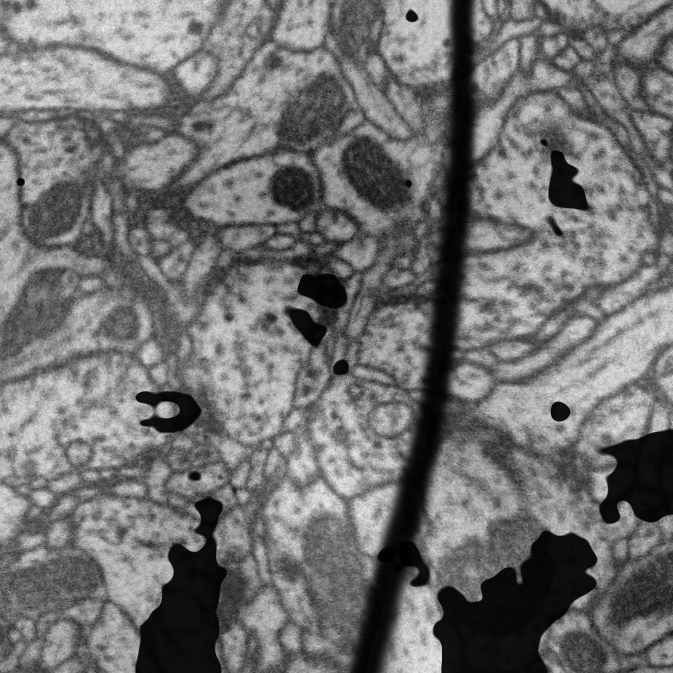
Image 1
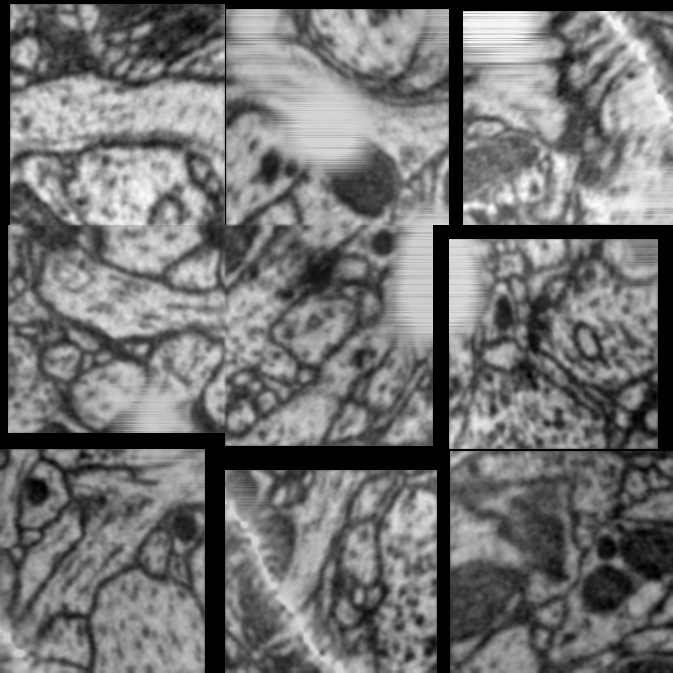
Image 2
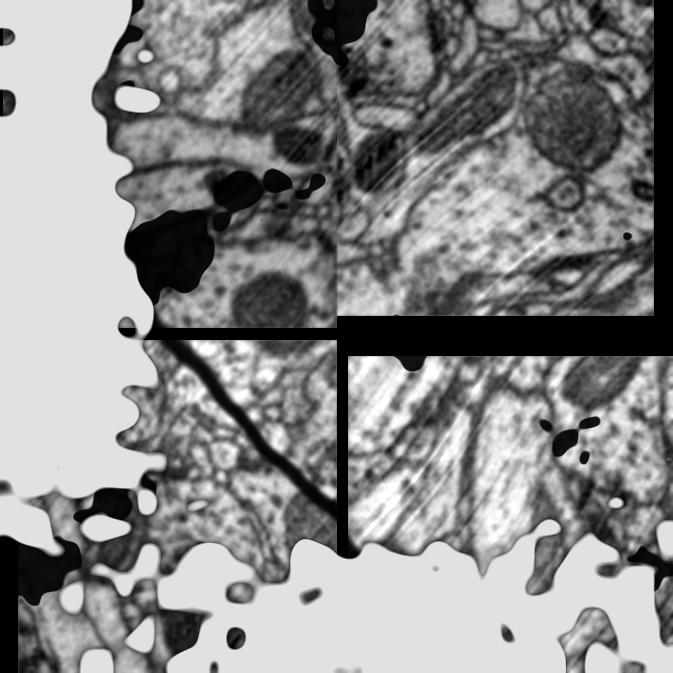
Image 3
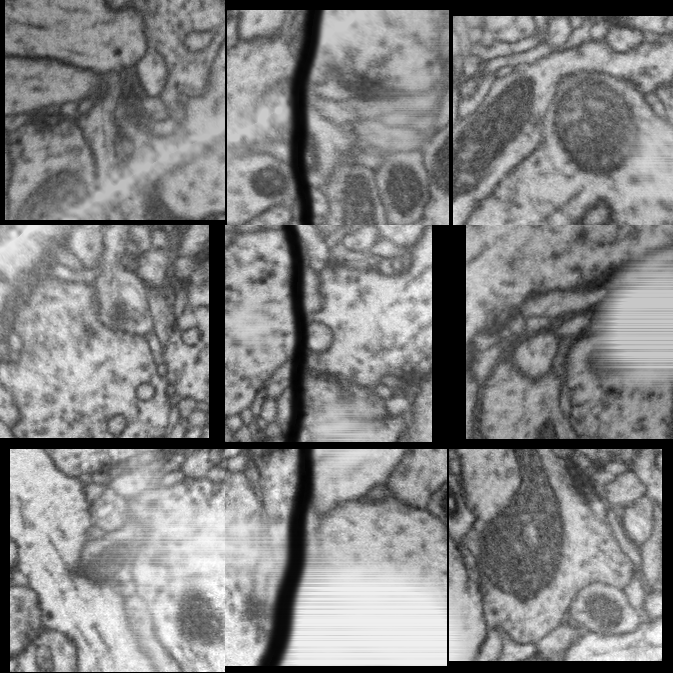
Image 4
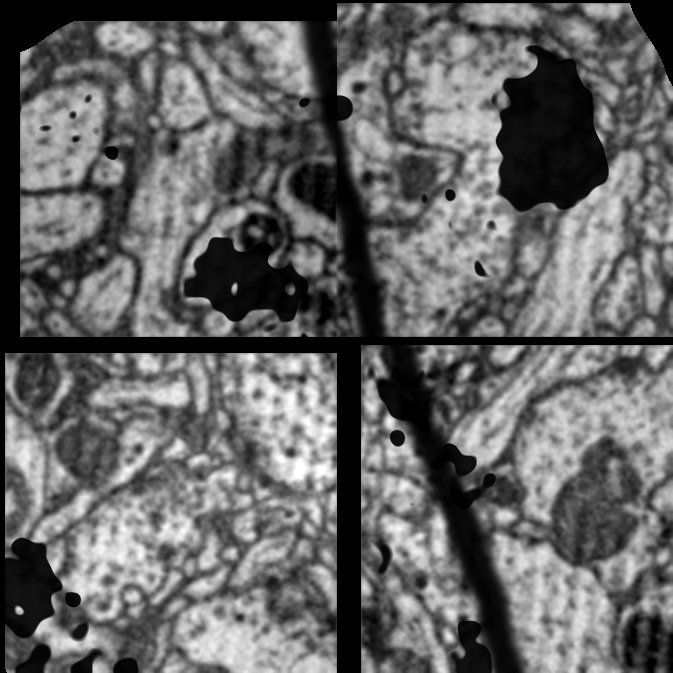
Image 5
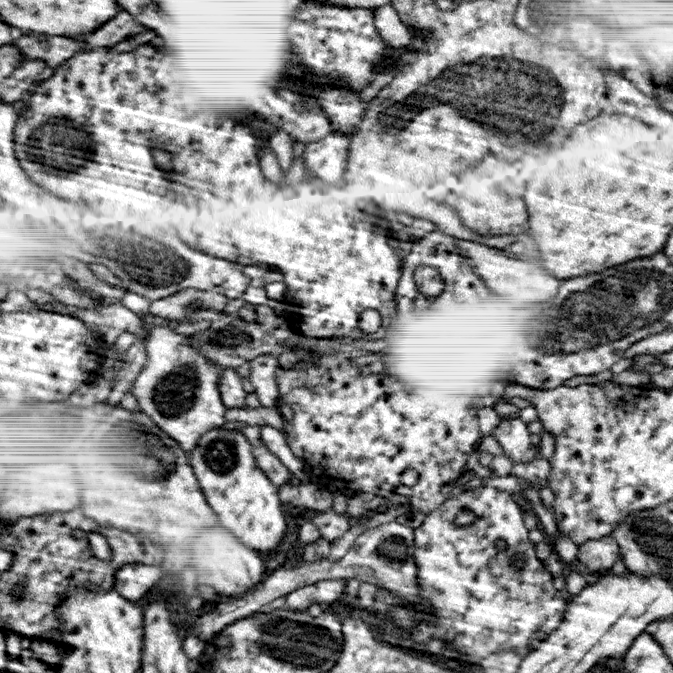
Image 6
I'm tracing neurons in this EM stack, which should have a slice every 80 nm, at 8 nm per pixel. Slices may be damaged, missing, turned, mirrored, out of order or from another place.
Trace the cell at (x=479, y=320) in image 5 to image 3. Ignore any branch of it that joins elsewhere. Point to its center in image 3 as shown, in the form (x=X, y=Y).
(x=529, y=374)

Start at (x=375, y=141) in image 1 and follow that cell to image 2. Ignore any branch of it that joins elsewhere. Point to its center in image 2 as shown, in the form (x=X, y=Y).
(x=349, y=192)

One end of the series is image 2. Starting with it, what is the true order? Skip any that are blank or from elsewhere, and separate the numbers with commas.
2, 5, 1, 6, 4, 3

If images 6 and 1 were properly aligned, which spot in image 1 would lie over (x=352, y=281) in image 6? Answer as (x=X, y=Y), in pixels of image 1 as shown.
(x=414, y=353)

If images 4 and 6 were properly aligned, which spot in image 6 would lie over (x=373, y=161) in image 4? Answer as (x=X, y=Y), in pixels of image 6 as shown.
(x=170, y=338)

